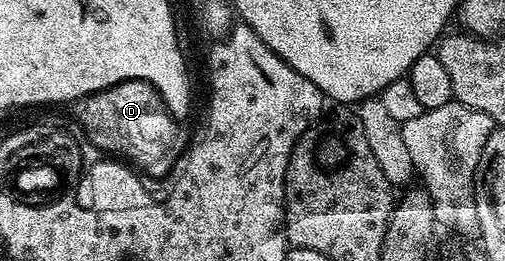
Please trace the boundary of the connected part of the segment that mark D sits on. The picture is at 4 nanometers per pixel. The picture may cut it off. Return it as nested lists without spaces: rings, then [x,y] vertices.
[[[127,79],[124,83],[115,83],[105,91],[95,91],[93,95],[83,95],[71,104],[74,123],[80,127],[83,138],[88,138],[105,156],[119,157],[127,161],[137,172],[145,176],[153,175],[160,179],[171,176],[176,160],[184,154],[188,143],[188,131],[177,116],[169,113],[160,94],[146,79]]]

